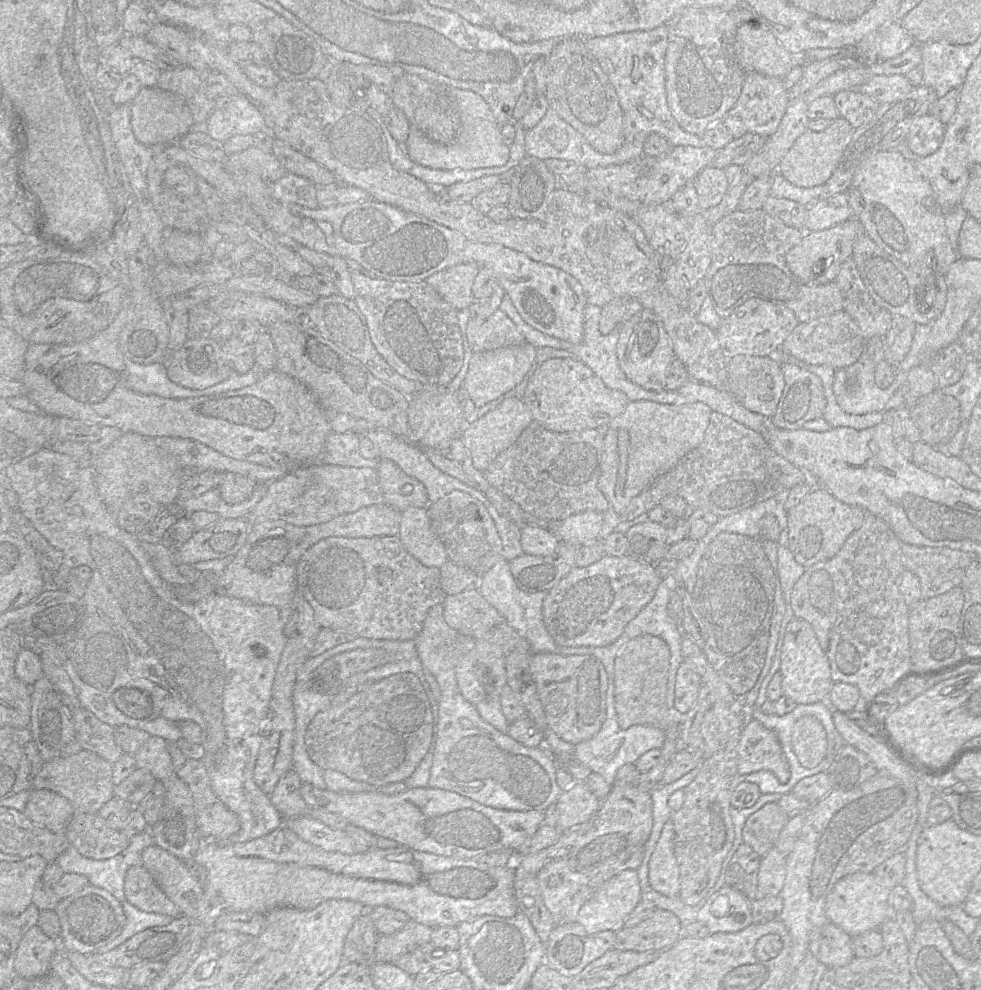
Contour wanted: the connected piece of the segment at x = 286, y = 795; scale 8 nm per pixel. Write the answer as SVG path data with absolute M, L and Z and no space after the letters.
M287 770L269 794L270 801L283 819L291 819L308 814L308 806L300 795L302 782L292 770Z

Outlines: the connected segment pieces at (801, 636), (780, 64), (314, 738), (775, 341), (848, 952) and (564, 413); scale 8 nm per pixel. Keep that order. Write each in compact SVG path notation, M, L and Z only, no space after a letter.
M794 617L786 628L779 672L782 675L783 695L791 698L797 704L826 701L833 684L830 664L813 627L804 619Z
M746 22L738 27L733 44L733 54L746 72L757 72L769 77L783 78L796 65L803 63L802 55L789 53L768 30L760 27L758 22Z
M412 673L393 674L361 687L348 700L320 711L309 722L304 743L310 760L321 770L335 770L374 786L405 781L425 757L432 741L433 717L430 703L418 677Z
M749 299L730 316L722 319L715 334L727 360L738 355L766 357L775 355L798 325L799 322L792 311L760 299Z
M828 922L821 934L819 962L827 968L837 968L847 965L853 958L852 937Z
M550 358L538 363L521 398L533 420L548 430L560 433L608 425L629 402L625 393L608 388L577 358Z

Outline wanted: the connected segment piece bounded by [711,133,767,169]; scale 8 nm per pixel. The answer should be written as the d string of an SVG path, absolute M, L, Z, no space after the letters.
M753 133L733 138L724 147L717 150L711 166L725 169L734 164L742 167L763 148L766 140L767 137Z

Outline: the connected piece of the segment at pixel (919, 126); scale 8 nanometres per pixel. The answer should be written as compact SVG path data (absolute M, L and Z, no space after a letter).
M930 113L924 114L912 123L905 143L918 158L933 154L942 144L945 126Z

